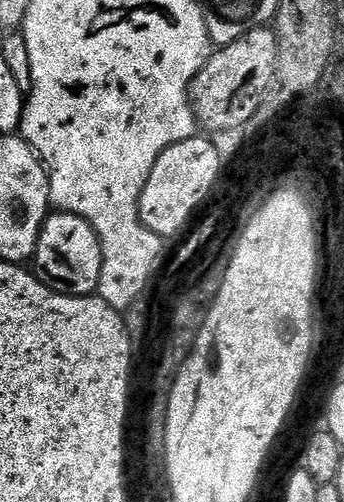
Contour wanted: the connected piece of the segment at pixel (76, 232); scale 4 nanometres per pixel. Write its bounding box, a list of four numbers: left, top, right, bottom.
[33,211,105,296]

